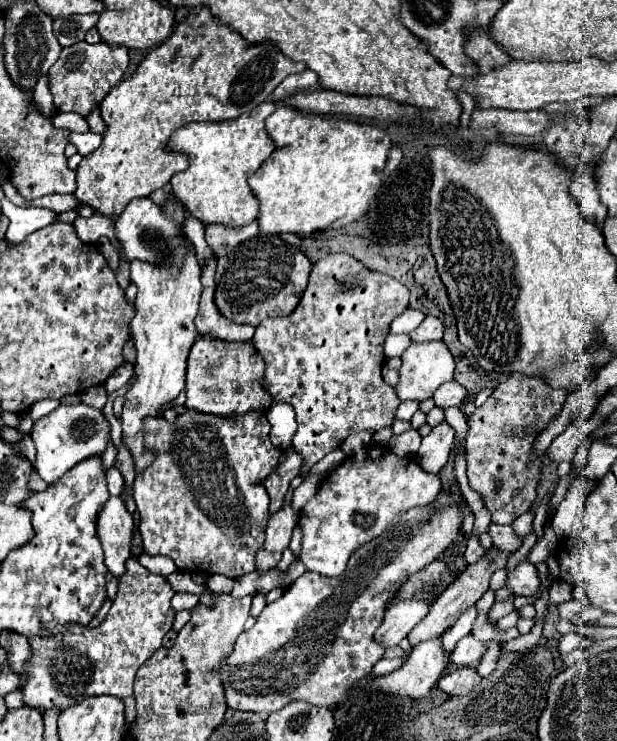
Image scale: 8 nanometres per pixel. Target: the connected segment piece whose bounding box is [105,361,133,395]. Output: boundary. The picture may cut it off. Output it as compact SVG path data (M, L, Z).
M123 361L121 367L117 367L115 373L105 381L105 389L107 389L107 393L111 395L111 393L117 391L119 387L123 387L123 385L131 379L131 375L133 375L133 363Z

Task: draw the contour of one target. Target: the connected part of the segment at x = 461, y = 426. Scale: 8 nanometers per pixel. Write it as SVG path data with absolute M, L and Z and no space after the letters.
M453 407L453 409L447 409L445 411L445 421L455 429L455 439L457 439L457 445L461 445L461 441L465 439L467 435L467 417L465 413L459 409L459 407Z

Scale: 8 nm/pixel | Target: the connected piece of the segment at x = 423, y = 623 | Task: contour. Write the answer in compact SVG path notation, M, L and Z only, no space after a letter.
M493 547L491 553L485 553L479 563L469 565L463 573L459 573L457 581L455 581L453 585L449 585L449 587L437 597L437 601L431 605L429 613L411 629L411 633L407 635L409 643L411 643L411 645L419 645L419 643L423 643L423 641L429 641L429 639L439 637L445 629L449 629L449 627L459 619L459 615L461 615L467 607L475 605L475 603L481 599L481 595L489 589L489 585L487 585L487 583L489 583L489 577L491 577L497 569L503 569L505 563L507 563L507 559L509 559L507 553L501 553L497 547Z

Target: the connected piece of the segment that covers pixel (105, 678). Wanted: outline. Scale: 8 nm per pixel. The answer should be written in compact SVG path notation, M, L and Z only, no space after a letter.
M135 557L127 561L127 573L119 581L117 599L111 605L109 619L105 619L99 627L89 629L83 625L69 625L69 629L57 637L33 637L29 645L33 649L33 657L29 659L29 681L23 691L25 703L39 707L39 709L67 709L77 705L79 701L93 697L93 695L113 695L125 699L133 695L133 681L137 669L151 657L153 651L161 647L161 639L173 627L175 611L171 607L171 597L175 591L171 589L169 581L163 575L155 575L147 571Z

